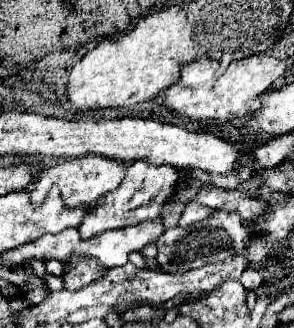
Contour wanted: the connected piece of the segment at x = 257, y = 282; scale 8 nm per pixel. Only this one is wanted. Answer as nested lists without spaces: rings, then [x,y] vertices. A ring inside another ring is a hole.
[[[248,268],[248,270],[242,274],[240,282],[242,282],[242,286],[244,286],[246,290],[256,290],[256,288],[260,288],[260,286],[264,284],[264,278],[262,278],[262,274],[260,274],[258,270]]]

